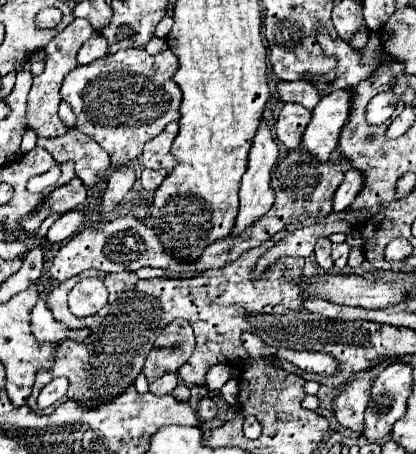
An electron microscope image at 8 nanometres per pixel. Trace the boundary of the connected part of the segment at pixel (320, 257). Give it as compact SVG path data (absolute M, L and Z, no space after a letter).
M319 239L315 245L315 261L319 267L323 267L325 271L329 271L333 267L333 259L331 259L331 241L329 239Z

